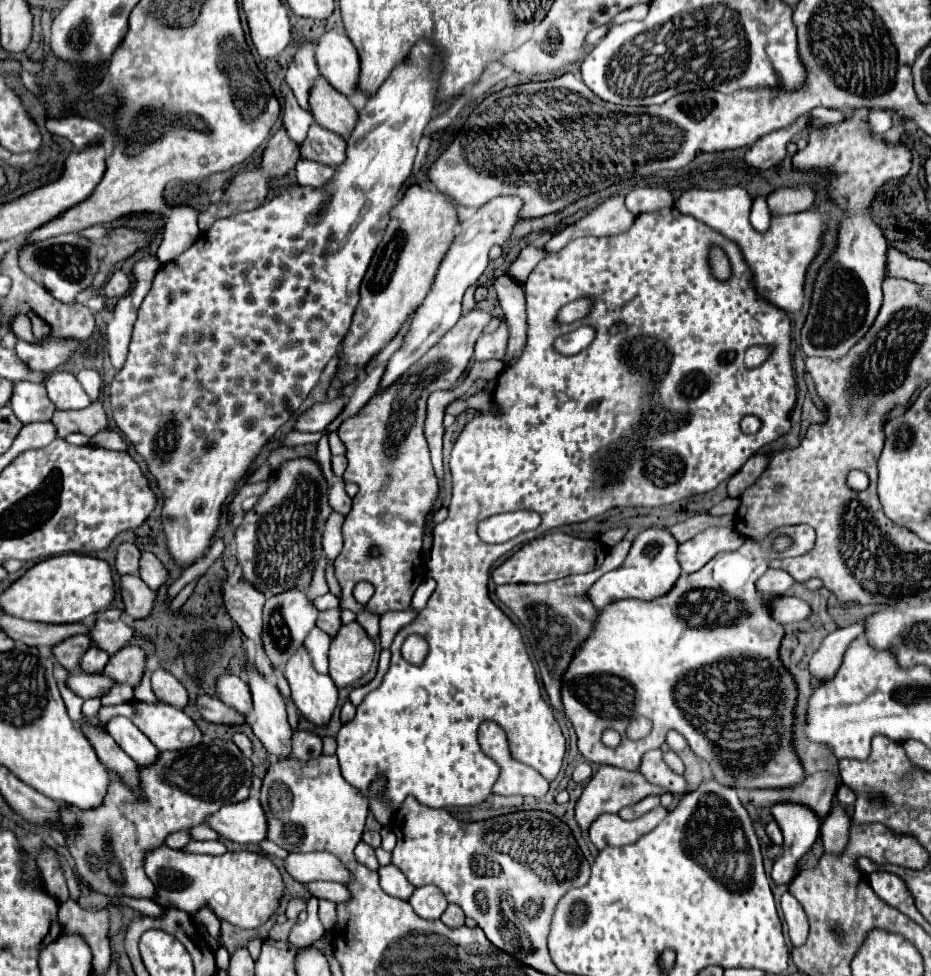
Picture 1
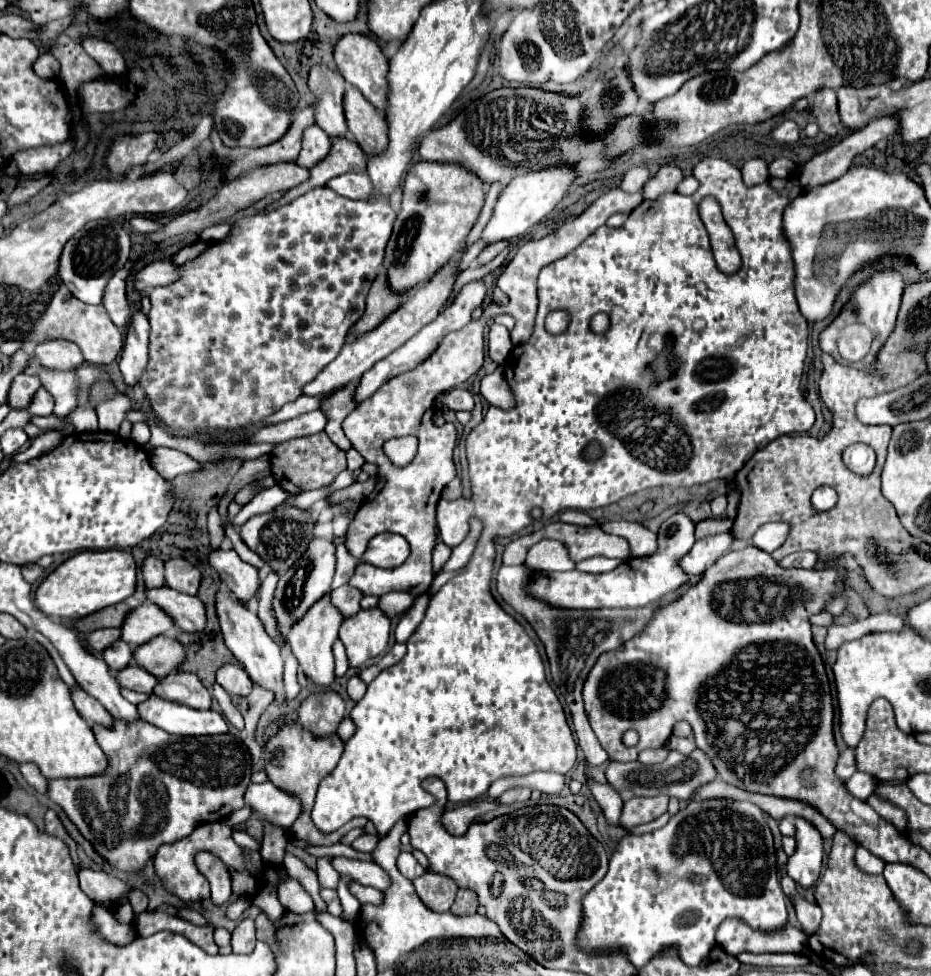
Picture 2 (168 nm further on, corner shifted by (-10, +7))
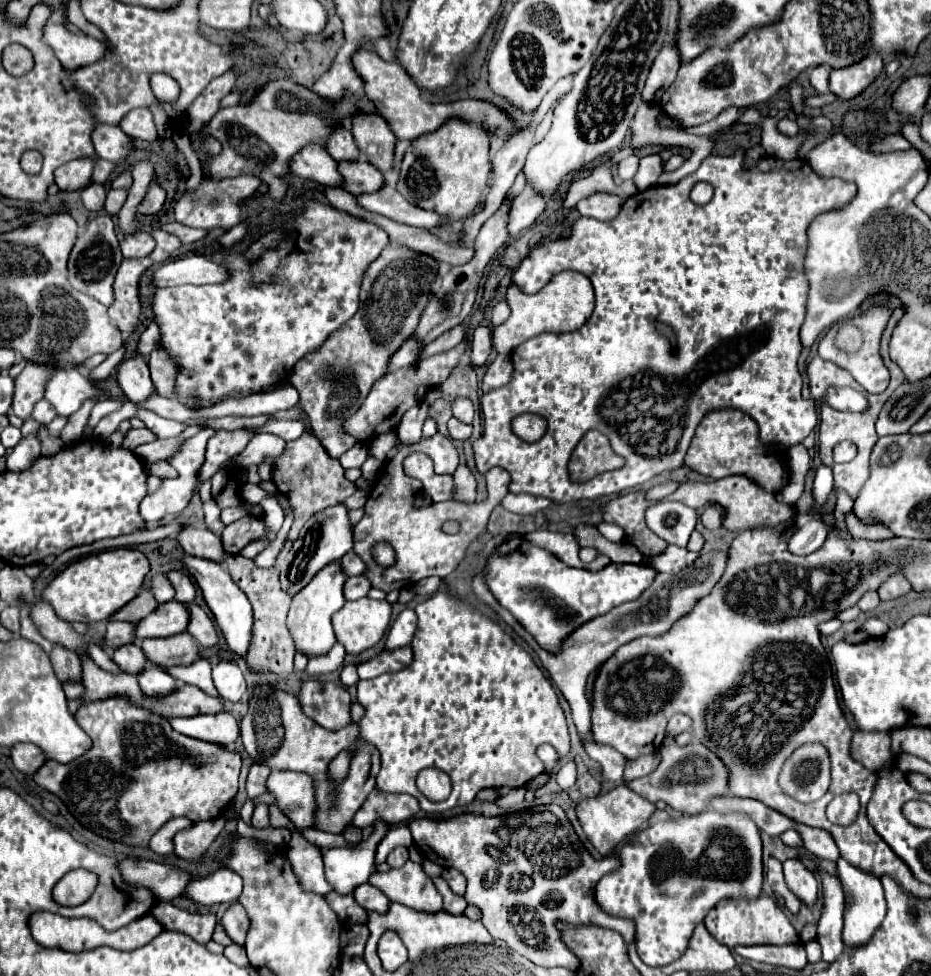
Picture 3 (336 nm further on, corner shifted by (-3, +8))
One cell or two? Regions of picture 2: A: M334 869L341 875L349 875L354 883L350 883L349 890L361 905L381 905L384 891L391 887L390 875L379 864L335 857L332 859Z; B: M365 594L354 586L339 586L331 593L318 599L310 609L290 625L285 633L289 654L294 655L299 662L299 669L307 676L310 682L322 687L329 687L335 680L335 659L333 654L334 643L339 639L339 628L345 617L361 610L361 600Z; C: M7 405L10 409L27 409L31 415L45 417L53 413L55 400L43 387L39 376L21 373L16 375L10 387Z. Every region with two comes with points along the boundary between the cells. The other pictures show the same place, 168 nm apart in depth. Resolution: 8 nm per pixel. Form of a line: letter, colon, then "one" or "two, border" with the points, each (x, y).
A: two, border (355, 882), (370, 885), (383, 892)
B: two, border (331, 593), (330, 600), (344, 617)
C: two, border (43, 387), (33, 395), (27, 408)

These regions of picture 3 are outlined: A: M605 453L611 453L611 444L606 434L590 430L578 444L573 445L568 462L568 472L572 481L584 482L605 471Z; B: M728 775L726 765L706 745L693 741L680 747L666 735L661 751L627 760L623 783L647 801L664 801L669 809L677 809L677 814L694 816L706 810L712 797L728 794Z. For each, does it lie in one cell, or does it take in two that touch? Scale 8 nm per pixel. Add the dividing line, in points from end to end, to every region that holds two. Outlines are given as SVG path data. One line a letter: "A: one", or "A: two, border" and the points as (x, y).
A: one
B: two, border (661, 751), (658, 764), (653, 770), (644, 776), (623, 781)

